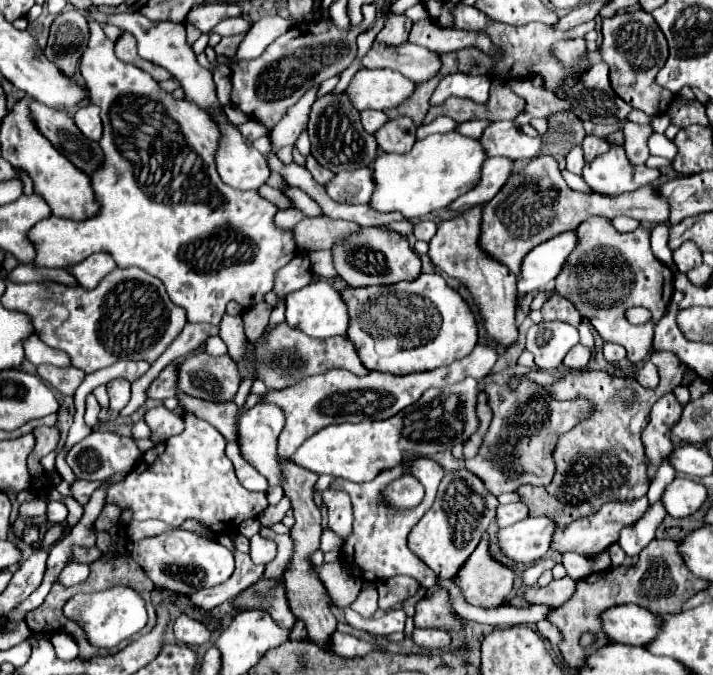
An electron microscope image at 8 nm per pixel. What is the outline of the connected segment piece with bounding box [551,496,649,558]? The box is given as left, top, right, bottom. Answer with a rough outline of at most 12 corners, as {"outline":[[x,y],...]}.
{"outline":[[647,496],[603,504],[555,532],[555,552],[593,558],[637,522]]}

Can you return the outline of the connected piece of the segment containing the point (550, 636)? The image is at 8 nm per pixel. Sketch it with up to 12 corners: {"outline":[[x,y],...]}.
{"outline":[[547,620],[537,622],[537,630],[557,646],[561,632]]}

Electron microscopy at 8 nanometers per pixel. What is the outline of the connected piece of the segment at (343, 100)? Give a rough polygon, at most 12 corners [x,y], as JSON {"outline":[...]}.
{"outline":[[345,92],[311,108],[311,156],[327,170],[371,166],[375,136]]}

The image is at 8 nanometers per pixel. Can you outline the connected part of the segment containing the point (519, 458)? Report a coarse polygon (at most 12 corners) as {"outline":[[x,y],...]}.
{"outline":[[521,376],[465,466],[495,496],[549,486],[561,434],[595,412]]}

